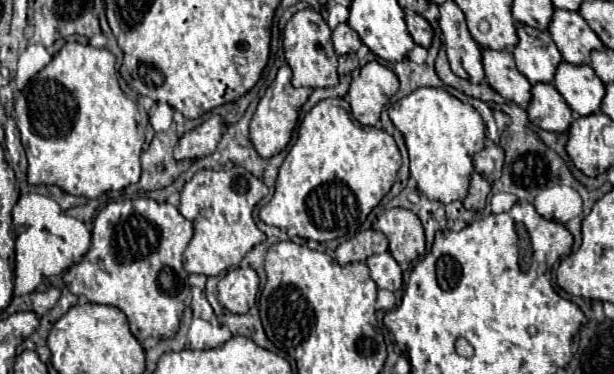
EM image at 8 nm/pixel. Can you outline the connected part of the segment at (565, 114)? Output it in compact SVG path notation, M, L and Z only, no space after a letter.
M552 83L532 85L532 99L526 107L526 113L532 125L554 133L564 133L564 129L568 129L568 121L572 121L572 111L560 93L556 93Z

